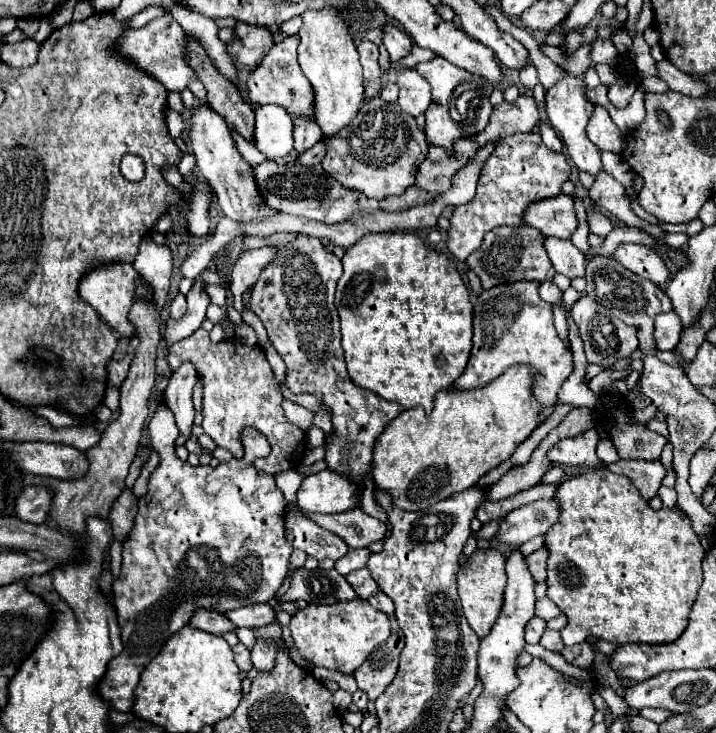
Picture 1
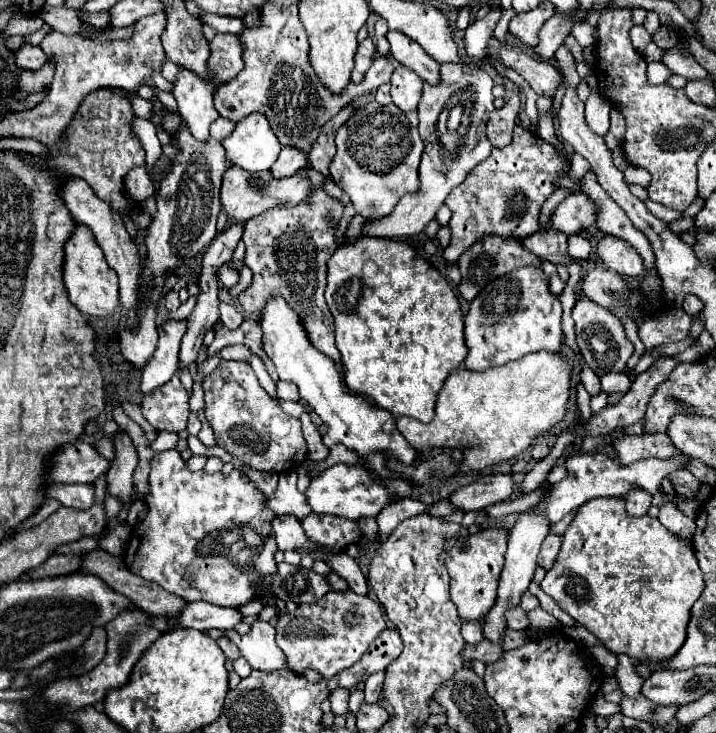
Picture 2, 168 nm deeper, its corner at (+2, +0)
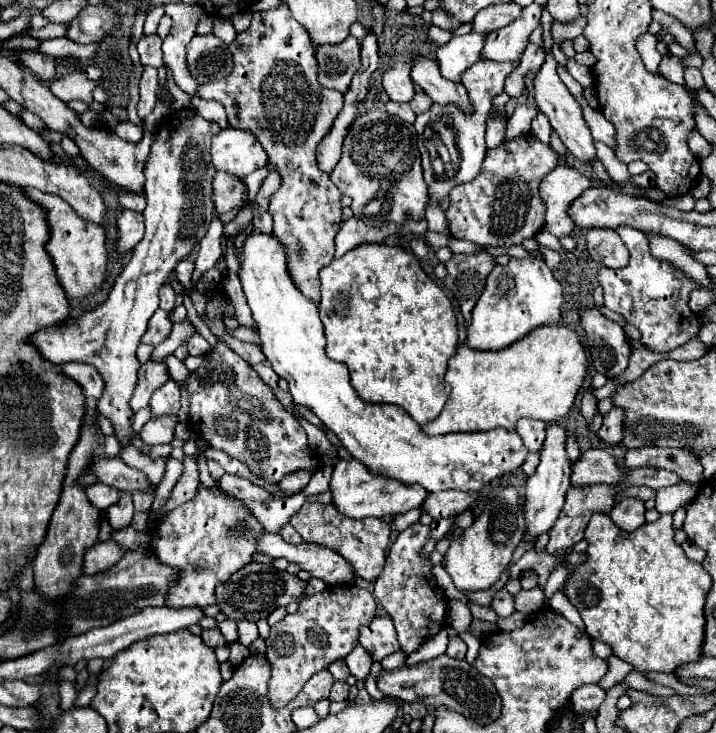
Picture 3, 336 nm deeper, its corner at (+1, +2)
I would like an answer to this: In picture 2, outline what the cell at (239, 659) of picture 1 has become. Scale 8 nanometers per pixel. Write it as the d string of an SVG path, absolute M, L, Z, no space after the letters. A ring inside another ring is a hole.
M220 638L218 640L218 646L222 648L222 652L226 654L226 658L228 658L228 662L234 662L234 660L238 660L242 654L240 654L240 650L238 650L238 646L234 644L234 642L230 642L228 638Z

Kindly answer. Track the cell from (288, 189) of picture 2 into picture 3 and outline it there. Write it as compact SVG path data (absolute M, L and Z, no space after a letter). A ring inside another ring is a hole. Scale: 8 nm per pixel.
M217 172L213 178L213 202L219 214L229 212L235 206L247 202L247 186L243 180L231 174Z

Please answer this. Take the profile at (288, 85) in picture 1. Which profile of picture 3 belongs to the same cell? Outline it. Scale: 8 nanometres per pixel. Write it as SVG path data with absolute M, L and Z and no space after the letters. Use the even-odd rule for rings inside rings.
M287 4L275 10L255 12L251 26L239 32L233 44L229 44L233 56L233 72L217 82L199 86L199 98L217 100L225 106L229 126L239 130L251 130L259 138L263 150L267 150L269 166L281 174L281 186L269 198L269 212L273 216L273 234L279 242L289 248L289 274L295 286L315 302L319 302L319 272L329 266L335 254L335 234L341 228L341 192L331 182L329 174L317 166L317 146L329 134L335 118L343 108L343 94L337 90L327 90L317 82L317 60L315 48L307 30L291 18Z

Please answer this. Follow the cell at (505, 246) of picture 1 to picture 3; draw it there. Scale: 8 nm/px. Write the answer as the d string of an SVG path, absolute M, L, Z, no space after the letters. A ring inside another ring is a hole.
M487 252L481 254L455 254L447 264L447 276L443 280L445 288L459 302L459 310L465 320L471 320L471 310L483 292L485 278L495 266L493 256Z

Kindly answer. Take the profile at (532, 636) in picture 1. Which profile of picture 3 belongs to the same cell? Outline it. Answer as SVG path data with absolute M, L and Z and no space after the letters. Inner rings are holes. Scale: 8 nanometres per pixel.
M499 590L495 592L493 600L491 600L491 608L497 612L497 616L507 618L515 612L515 604L513 604L513 596L507 590Z

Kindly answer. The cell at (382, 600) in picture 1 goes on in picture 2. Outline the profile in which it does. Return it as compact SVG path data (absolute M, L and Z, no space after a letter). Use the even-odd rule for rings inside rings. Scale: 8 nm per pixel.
M342 552L342 556L328 556L328 558L322 558L322 560L326 560L332 566L332 570L336 574L340 574L356 594L364 594L364 596L368 594L366 576L362 574L356 560L350 558L346 552Z

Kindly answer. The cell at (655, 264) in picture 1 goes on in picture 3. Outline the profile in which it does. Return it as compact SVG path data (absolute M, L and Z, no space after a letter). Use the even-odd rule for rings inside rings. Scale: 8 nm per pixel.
M591 228L585 234L587 250L591 258L607 268L623 268L629 262L627 248L623 246L623 240L619 234L611 228Z

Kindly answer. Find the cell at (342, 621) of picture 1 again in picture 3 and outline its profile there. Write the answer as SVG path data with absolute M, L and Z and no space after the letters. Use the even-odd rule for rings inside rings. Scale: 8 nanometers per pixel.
M355 584L327 586L327 590L303 598L295 614L287 614L281 622L271 626L271 634L265 640L265 658L271 664L269 702L271 708L287 706L305 686L305 682L319 670L325 670L331 662L345 658L355 646L359 626L369 624L377 616L375 598Z

